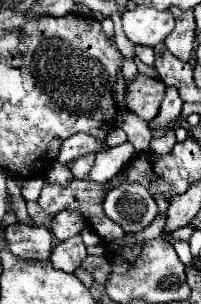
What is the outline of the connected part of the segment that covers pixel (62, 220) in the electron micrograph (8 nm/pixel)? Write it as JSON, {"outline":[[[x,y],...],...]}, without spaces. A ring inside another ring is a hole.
{"outline":[[[64,210],[58,216],[54,216],[52,220],[52,234],[56,240],[66,240],[78,232],[82,232],[82,228],[86,226],[86,218],[84,214],[80,214],[80,210]]]}

